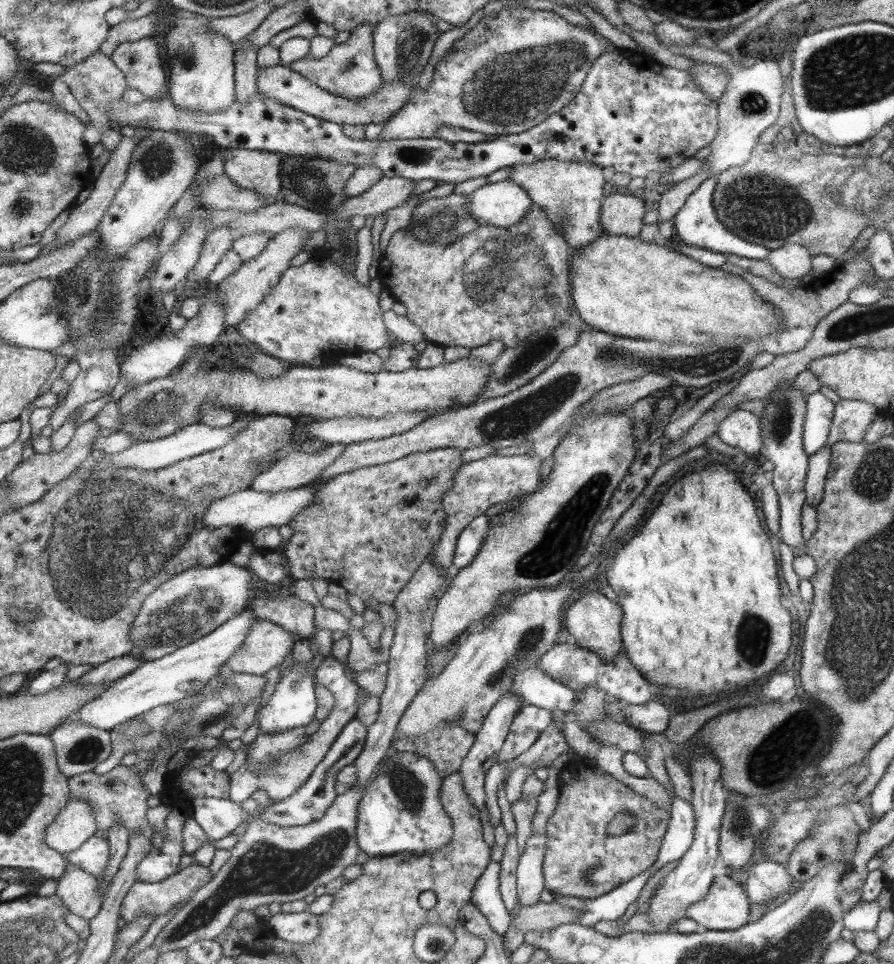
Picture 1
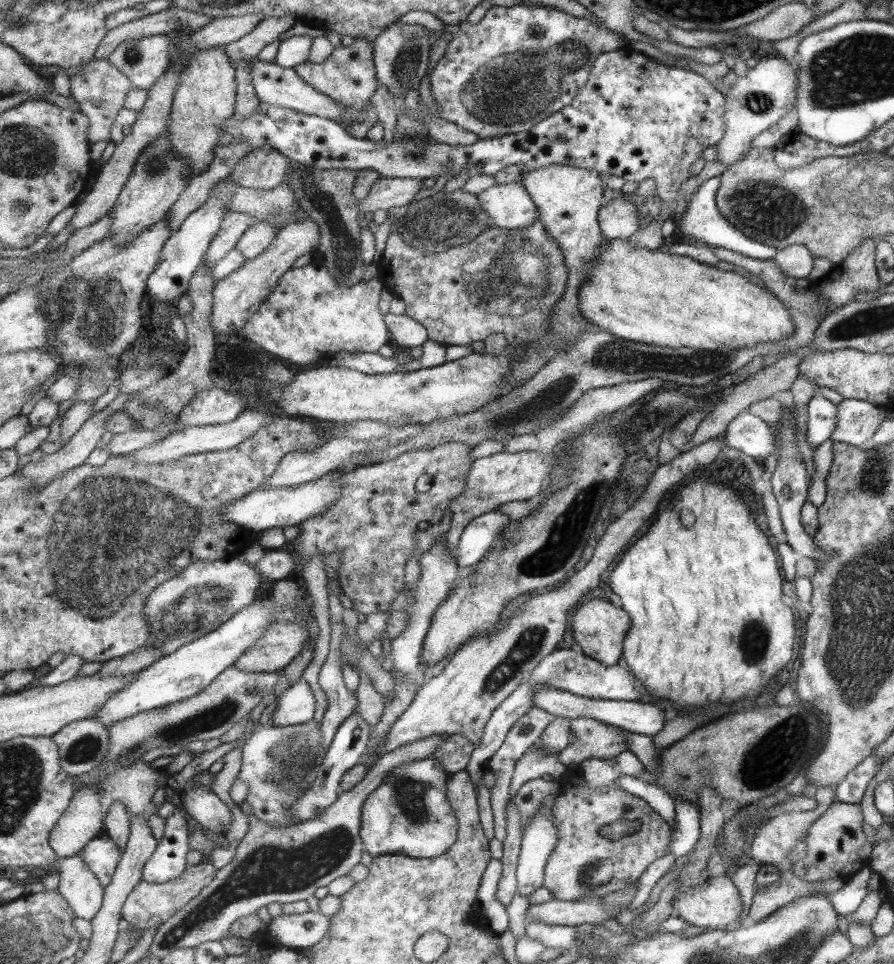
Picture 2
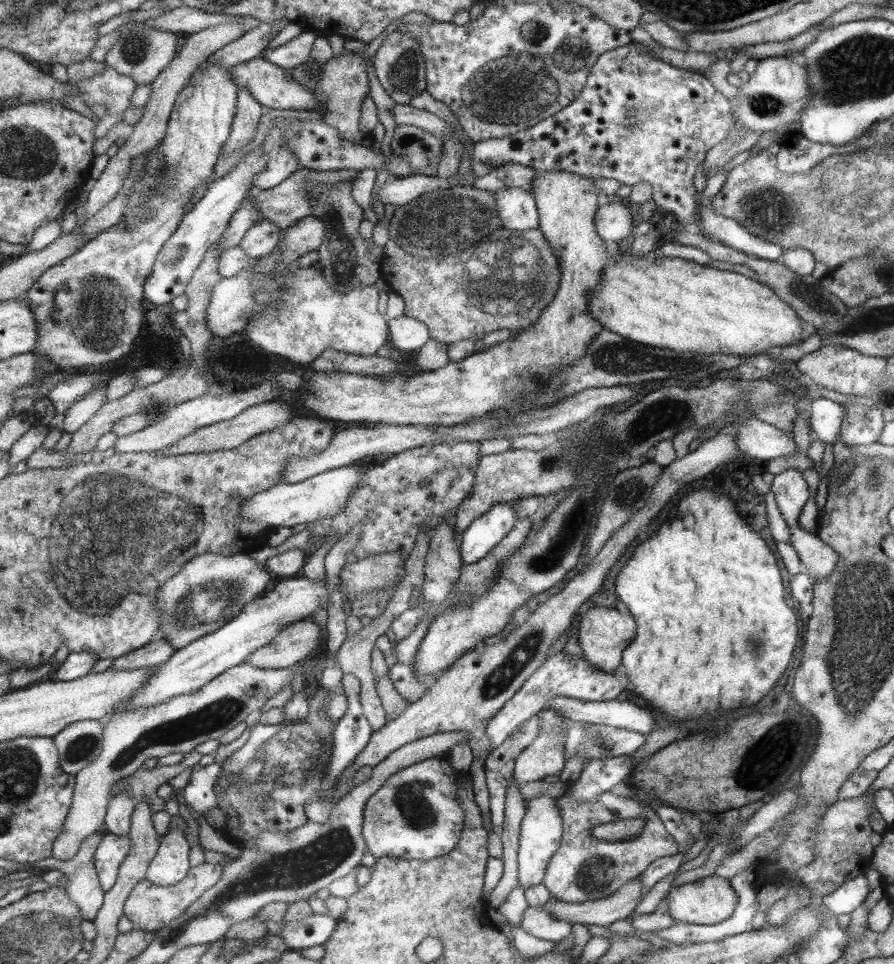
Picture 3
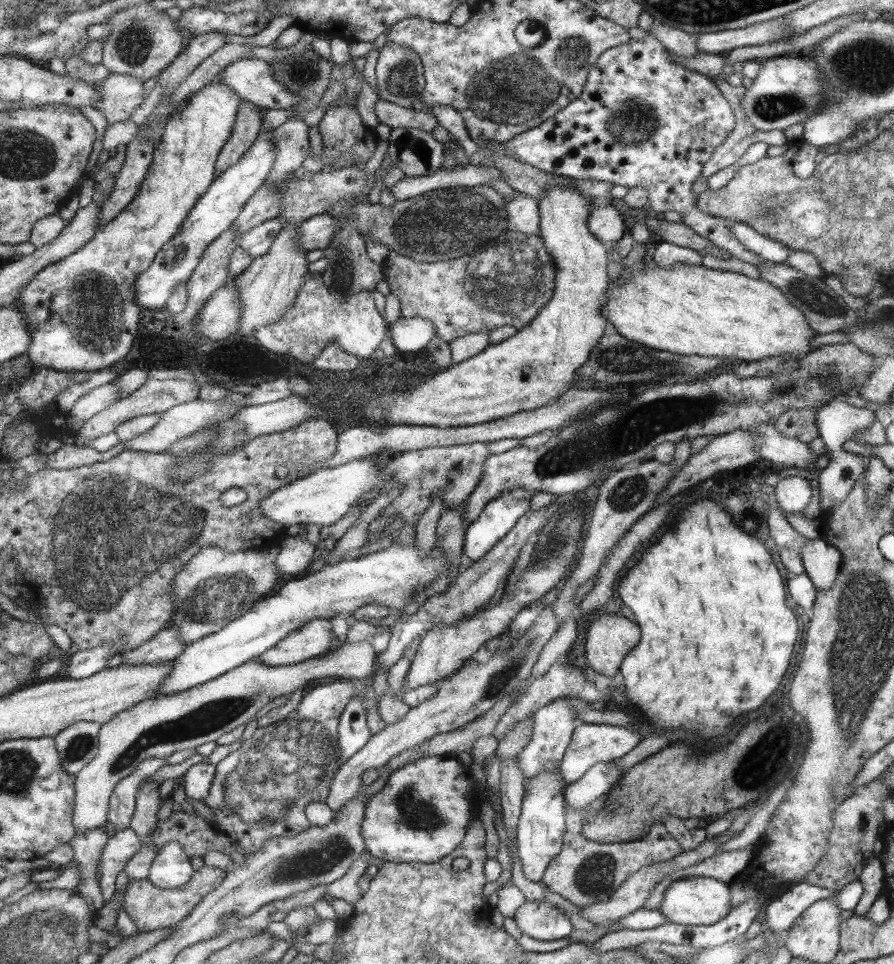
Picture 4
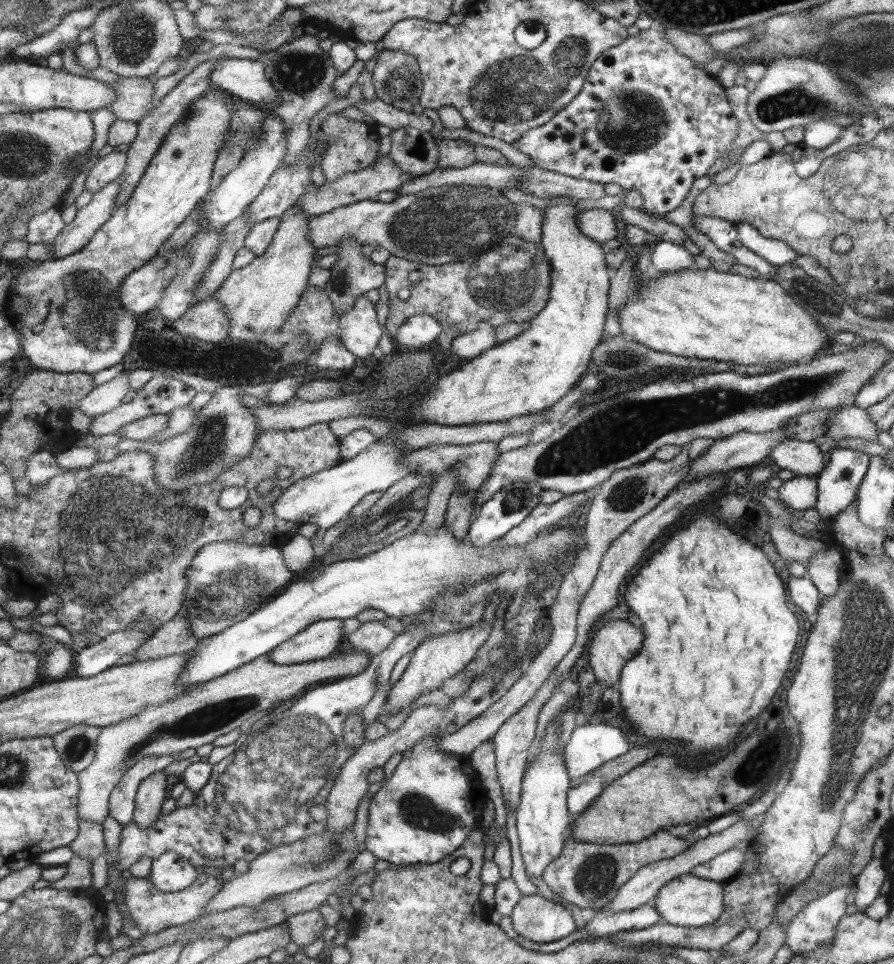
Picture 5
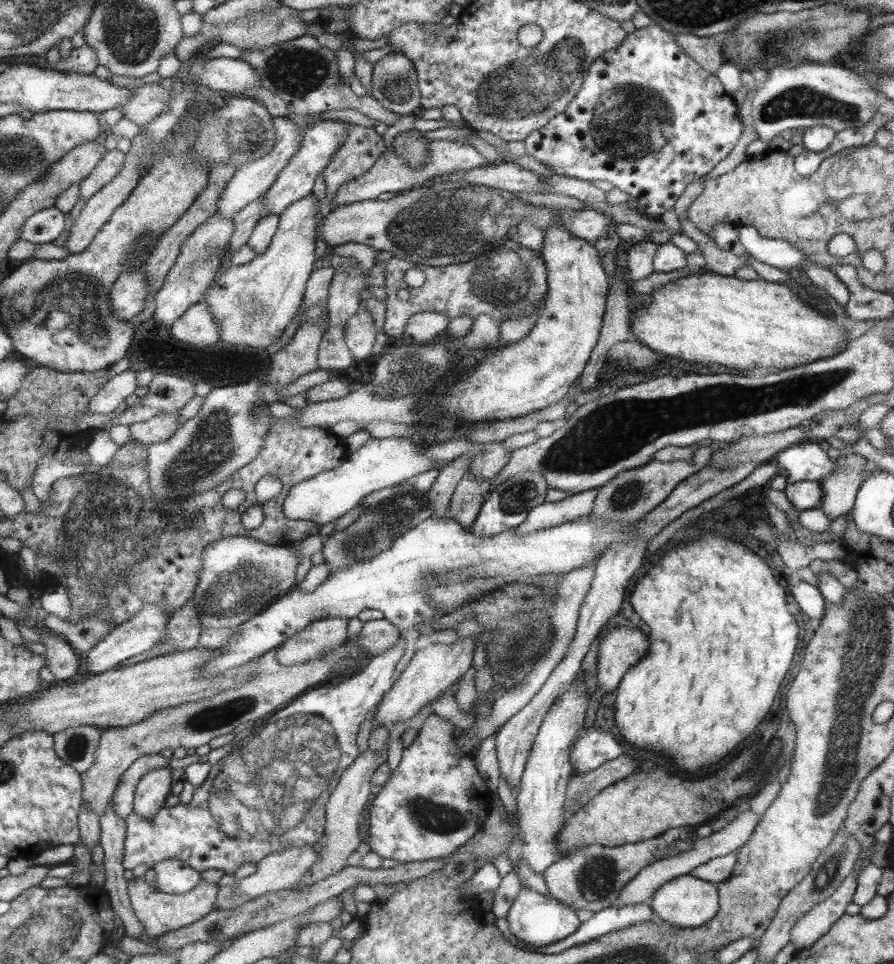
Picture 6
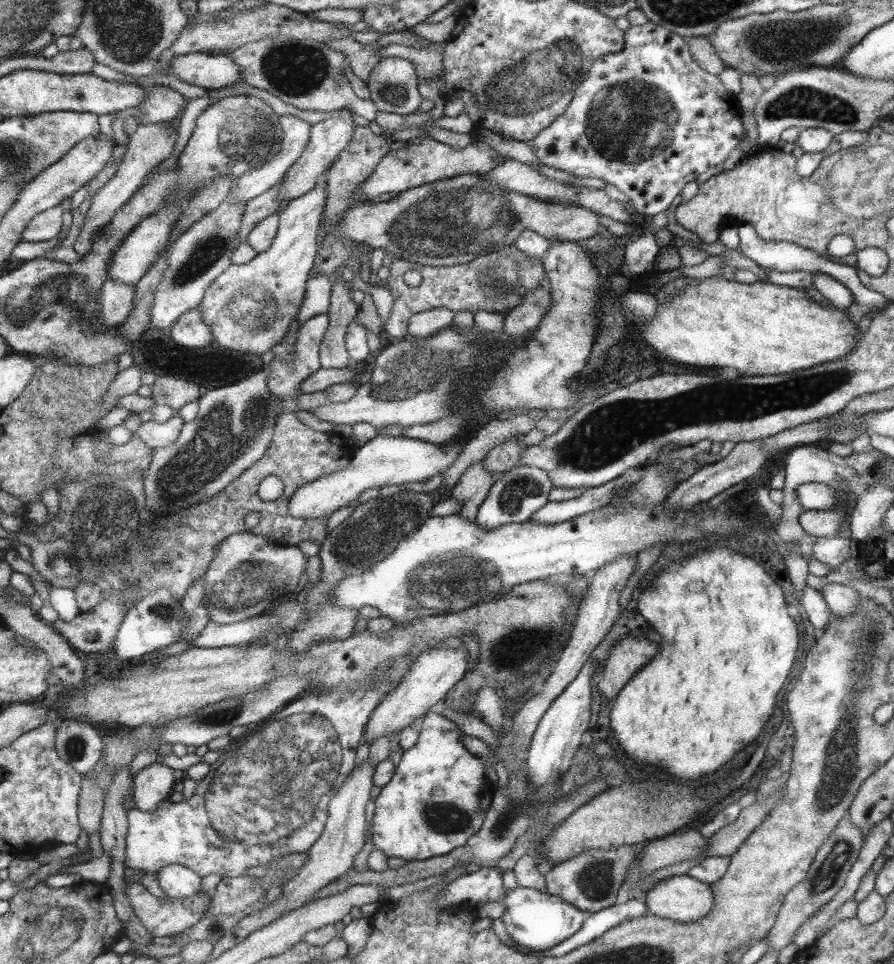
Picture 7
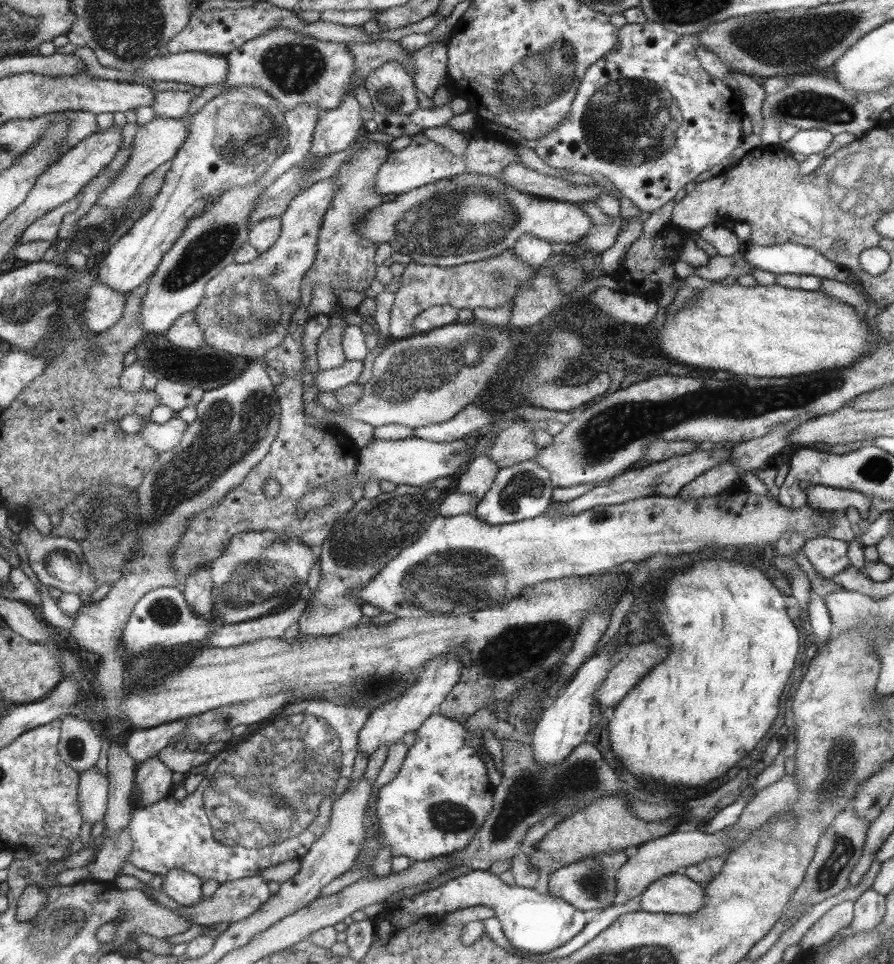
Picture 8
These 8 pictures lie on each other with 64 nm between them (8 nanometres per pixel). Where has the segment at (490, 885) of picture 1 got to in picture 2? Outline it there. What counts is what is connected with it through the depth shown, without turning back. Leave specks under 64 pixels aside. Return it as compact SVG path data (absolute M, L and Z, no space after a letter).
M499 859L488 860L483 879L476 897L480 916L491 932L499 935L508 928L508 918L504 906L495 900L496 886L499 881L502 864Z

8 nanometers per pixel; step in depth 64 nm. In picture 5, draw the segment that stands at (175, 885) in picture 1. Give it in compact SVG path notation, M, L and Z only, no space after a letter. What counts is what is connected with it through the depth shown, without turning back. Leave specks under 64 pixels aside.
M199 875L192 887L183 891L164 893L156 890L150 881L130 877L125 885L126 902L129 907L130 918L134 925L143 935L155 934L164 931L166 928L175 927L188 922L195 921L204 912L209 899L216 896L223 887L223 878Z

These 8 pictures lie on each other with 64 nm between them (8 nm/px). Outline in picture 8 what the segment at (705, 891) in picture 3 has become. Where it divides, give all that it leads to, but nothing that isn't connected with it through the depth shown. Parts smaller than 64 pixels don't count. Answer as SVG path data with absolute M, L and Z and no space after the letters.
M678 872L645 887L639 895L639 910L653 914L692 915L703 907L704 896L701 885Z

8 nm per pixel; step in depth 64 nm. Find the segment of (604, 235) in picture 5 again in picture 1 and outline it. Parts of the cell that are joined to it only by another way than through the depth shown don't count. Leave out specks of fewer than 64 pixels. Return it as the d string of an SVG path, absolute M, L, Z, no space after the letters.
M613 193L604 197L600 215L603 231L613 236L639 236L644 226L641 223L645 214L643 204L644 201L631 194Z

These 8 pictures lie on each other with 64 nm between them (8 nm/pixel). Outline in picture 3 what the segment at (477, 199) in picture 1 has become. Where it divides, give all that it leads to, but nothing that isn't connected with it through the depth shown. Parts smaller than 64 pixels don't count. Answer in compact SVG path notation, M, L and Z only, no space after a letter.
M515 187L492 193L502 229L523 231L538 228L538 212L531 193Z

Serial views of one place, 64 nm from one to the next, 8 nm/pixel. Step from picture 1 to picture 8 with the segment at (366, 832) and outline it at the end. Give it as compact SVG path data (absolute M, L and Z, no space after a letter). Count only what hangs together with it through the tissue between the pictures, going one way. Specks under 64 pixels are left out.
M437 712L415 731L413 744L408 747L405 760L397 776L380 786L375 806L375 824L381 845L387 846L392 856L407 856L412 862L449 855L467 847L491 813L491 788L487 768L479 758L483 747L480 735L470 733L461 722L450 720Z

